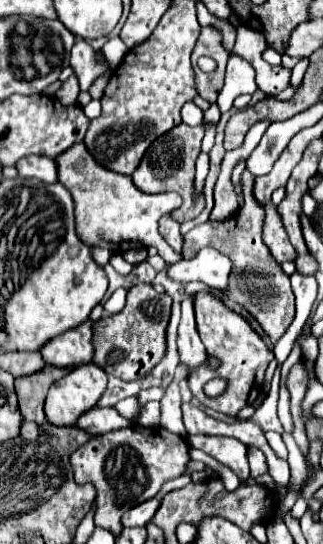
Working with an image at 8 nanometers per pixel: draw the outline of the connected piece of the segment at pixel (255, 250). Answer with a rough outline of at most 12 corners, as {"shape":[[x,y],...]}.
{"shape":[[242,175],[246,205],[188,231],[191,259],[232,259],[230,299],[276,343],[294,319],[290,277],[262,241],[264,209]]}

